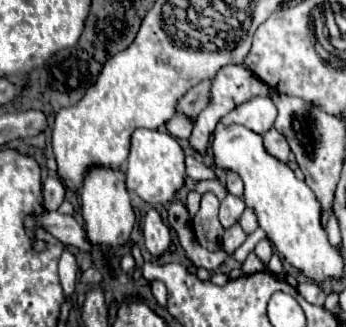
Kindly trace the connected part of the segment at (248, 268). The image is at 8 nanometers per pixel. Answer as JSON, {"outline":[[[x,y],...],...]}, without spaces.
{"outline":[[[251,252],[242,264],[243,274],[251,274],[259,271],[265,271],[265,264]]]}

